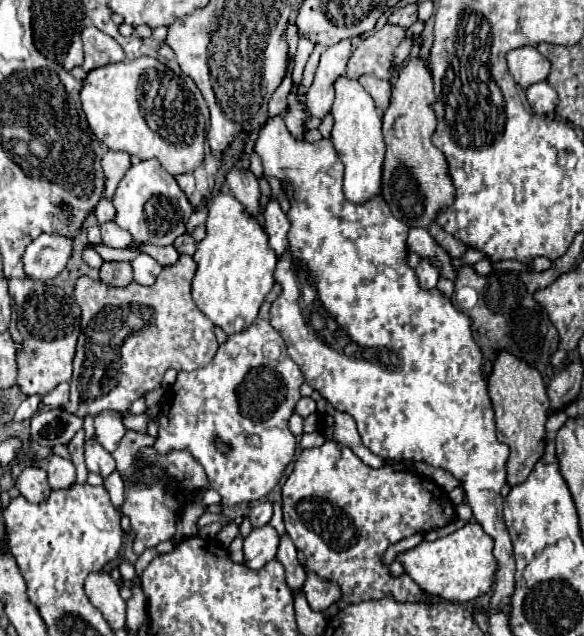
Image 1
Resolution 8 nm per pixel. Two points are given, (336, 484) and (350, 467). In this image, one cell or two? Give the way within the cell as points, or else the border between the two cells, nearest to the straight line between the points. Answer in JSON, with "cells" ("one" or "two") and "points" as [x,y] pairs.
{"cells":"one","points":[[346,478]]}

